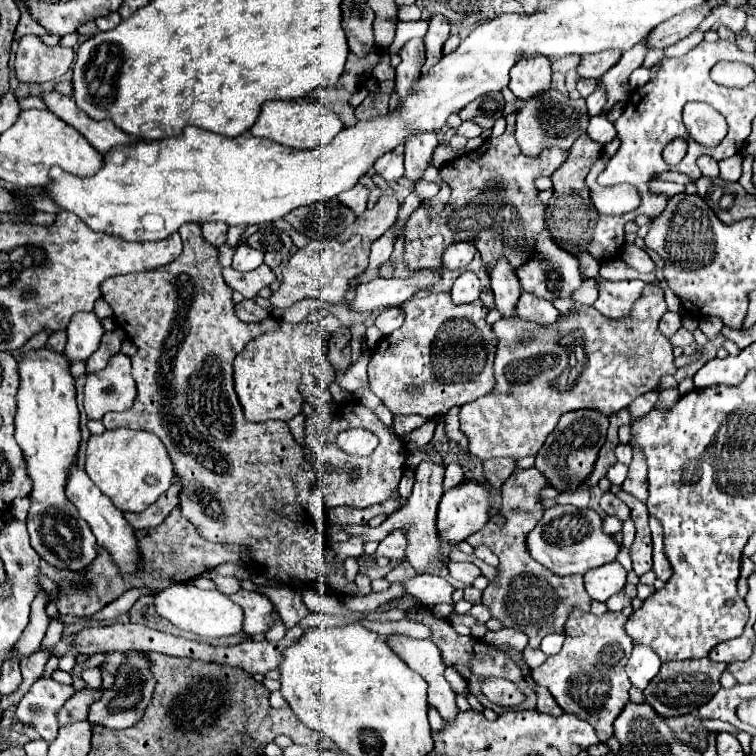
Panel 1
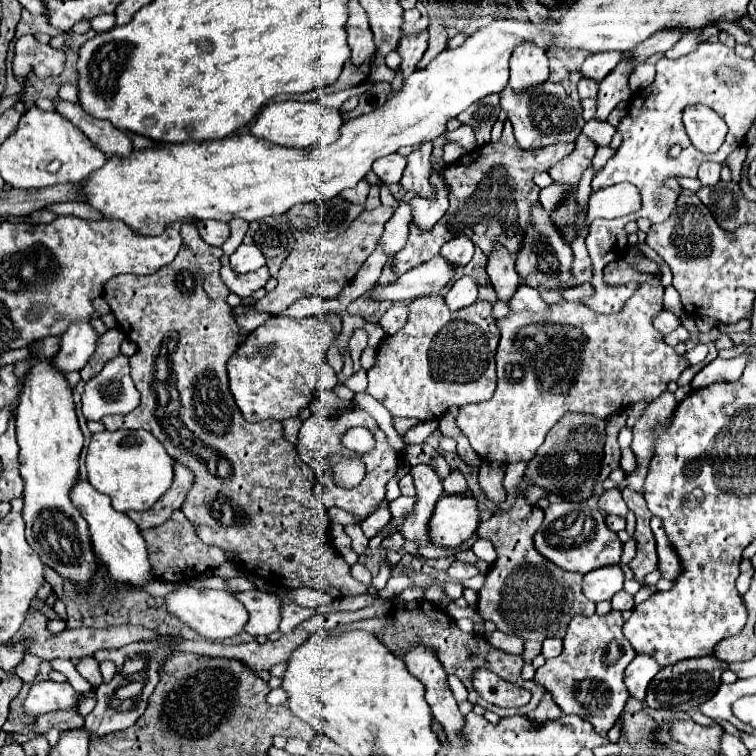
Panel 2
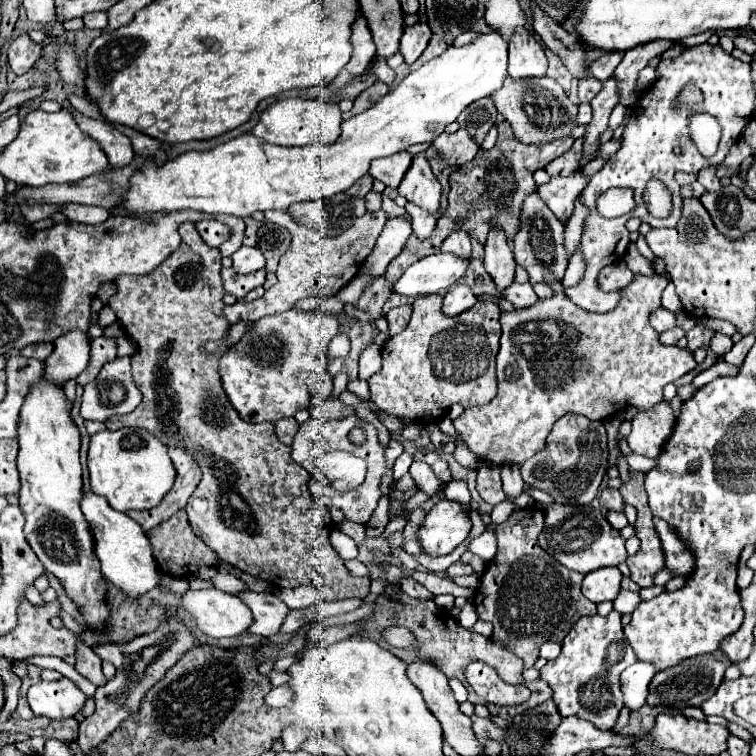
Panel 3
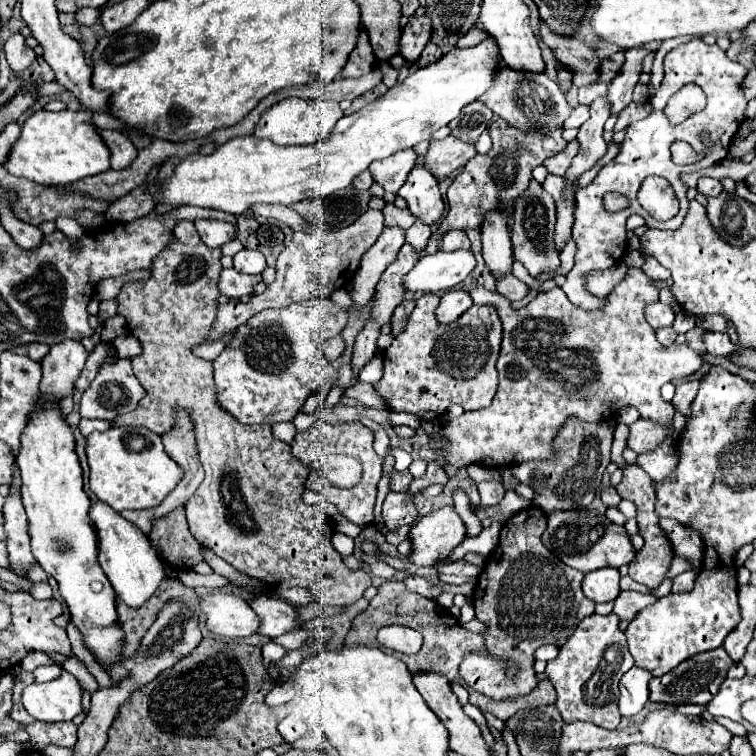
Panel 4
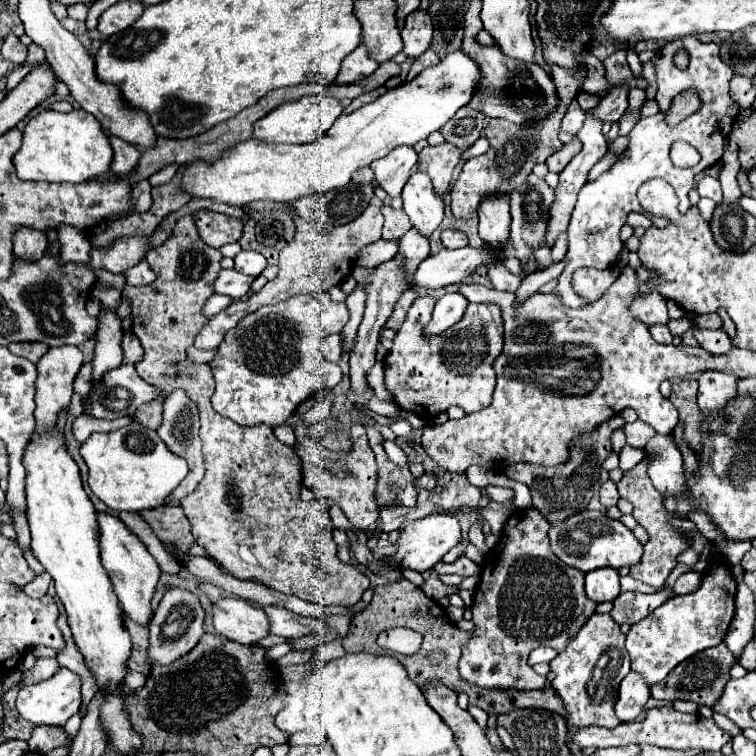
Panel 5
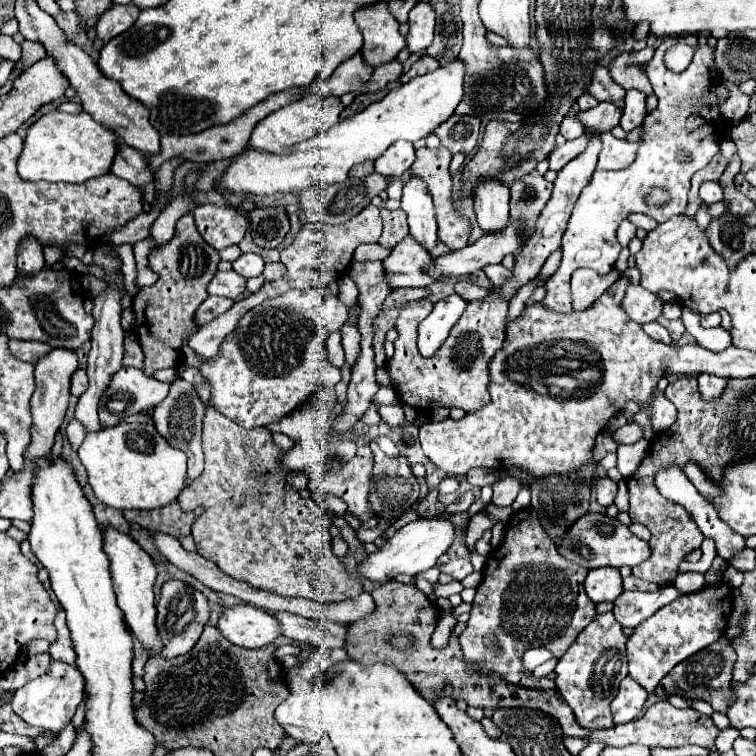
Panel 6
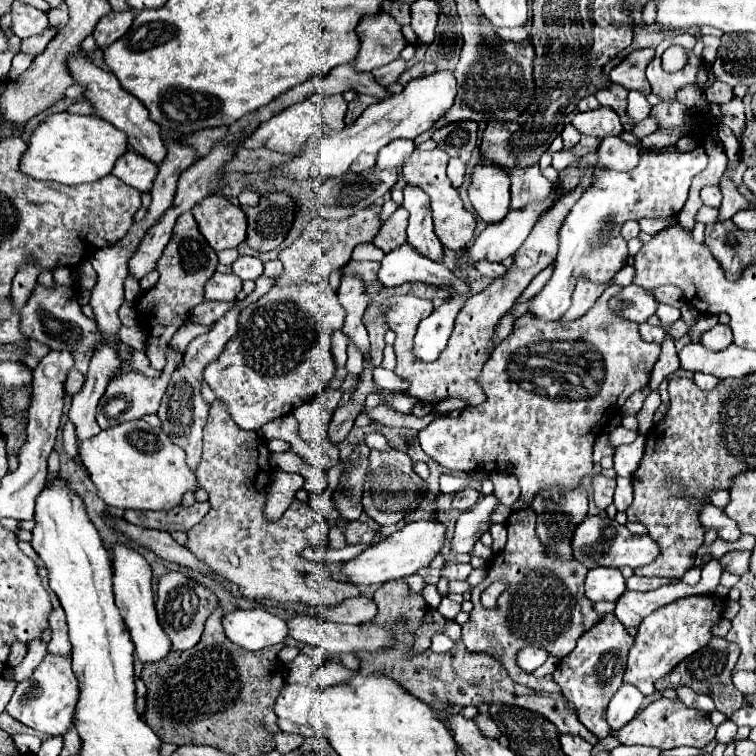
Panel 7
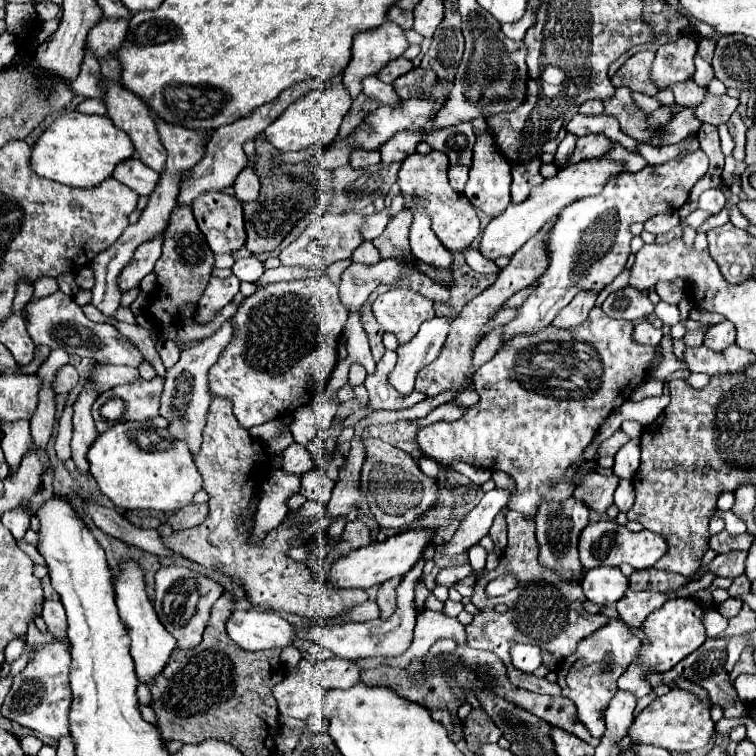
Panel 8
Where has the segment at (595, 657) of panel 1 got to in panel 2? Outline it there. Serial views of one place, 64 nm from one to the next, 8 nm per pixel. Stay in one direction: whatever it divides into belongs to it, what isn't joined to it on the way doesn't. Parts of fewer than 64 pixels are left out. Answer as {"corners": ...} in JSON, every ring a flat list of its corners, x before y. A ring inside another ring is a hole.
{"corners":[[616,610,606,616,574,616,564,636,562,654,548,658,534,676,536,684,552,692,564,714,576,714,588,720,600,736,606,736,616,724,628,700,628,690,624,688,624,668,636,656,636,650,622,634,622,624,624,618]]}

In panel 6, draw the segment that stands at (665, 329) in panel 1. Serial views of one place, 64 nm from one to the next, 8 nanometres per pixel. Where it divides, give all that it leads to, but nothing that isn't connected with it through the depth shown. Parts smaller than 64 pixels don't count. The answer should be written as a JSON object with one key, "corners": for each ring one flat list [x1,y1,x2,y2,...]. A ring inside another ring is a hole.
{"corners":[[630,286,626,290,622,306,628,312,628,316,632,316,634,322,648,324,662,316,664,302,660,300,658,294,652,294,648,290,644,290,642,286]]}

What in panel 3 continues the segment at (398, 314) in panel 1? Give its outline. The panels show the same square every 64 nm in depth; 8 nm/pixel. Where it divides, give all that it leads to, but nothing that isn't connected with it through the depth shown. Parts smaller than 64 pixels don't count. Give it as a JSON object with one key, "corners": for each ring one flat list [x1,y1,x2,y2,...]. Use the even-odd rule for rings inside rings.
{"corners":[[398,306,398,308,388,310,388,314,384,318,388,322,388,334,390,336,394,336,394,334,398,334,398,332,404,330,404,326,410,320,410,312,412,312,410,306]]}

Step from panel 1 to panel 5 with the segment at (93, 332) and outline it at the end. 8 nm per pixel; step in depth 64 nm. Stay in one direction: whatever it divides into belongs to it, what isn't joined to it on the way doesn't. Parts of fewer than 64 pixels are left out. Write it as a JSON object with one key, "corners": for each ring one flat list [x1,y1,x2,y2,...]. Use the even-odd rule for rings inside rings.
{"corners":[[58,346,50,348,48,354,36,364,38,368,38,380,36,380,36,428,42,430,46,426,56,424,56,414,70,404,70,398,74,394,74,378,80,372,80,366,84,362,82,350,78,346]]}

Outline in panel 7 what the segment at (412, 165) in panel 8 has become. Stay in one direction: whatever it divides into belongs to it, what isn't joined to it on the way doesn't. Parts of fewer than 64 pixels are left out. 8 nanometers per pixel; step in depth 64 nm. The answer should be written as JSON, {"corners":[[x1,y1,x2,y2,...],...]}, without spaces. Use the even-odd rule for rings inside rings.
{"corners":[[416,148,414,154,408,158,408,162,404,164,402,174,404,174,404,180,408,184,420,186,430,196,434,230,436,230,436,236,440,238,440,242,450,250,464,250,470,244,470,240,474,238,476,220,470,212,464,210,462,200,458,198,458,192,454,190,454,186,450,184,450,180,446,176,446,166,448,166,448,154,442,148,434,148,430,152,424,152,424,150]]}

